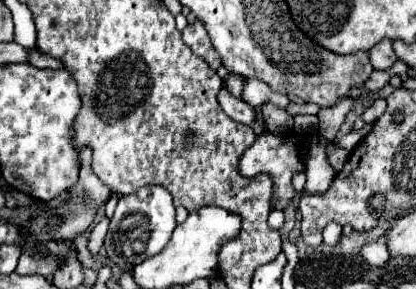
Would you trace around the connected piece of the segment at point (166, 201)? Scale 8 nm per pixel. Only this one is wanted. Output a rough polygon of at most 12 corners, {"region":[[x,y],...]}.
{"region":[[170,191],[120,197],[104,249],[132,271],[158,255],[176,227]]}

